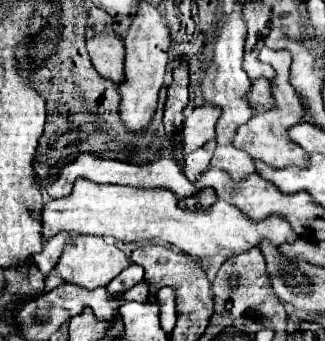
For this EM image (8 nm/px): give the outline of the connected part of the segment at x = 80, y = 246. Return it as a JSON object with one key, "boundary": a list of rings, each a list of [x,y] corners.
{"boundary":[[[75,236],[75,242],[71,246],[65,246],[63,256],[55,266],[55,270],[65,282],[77,284],[87,290],[95,290],[97,286],[107,286],[129,264],[131,260],[117,246],[107,244],[101,236]]]}

